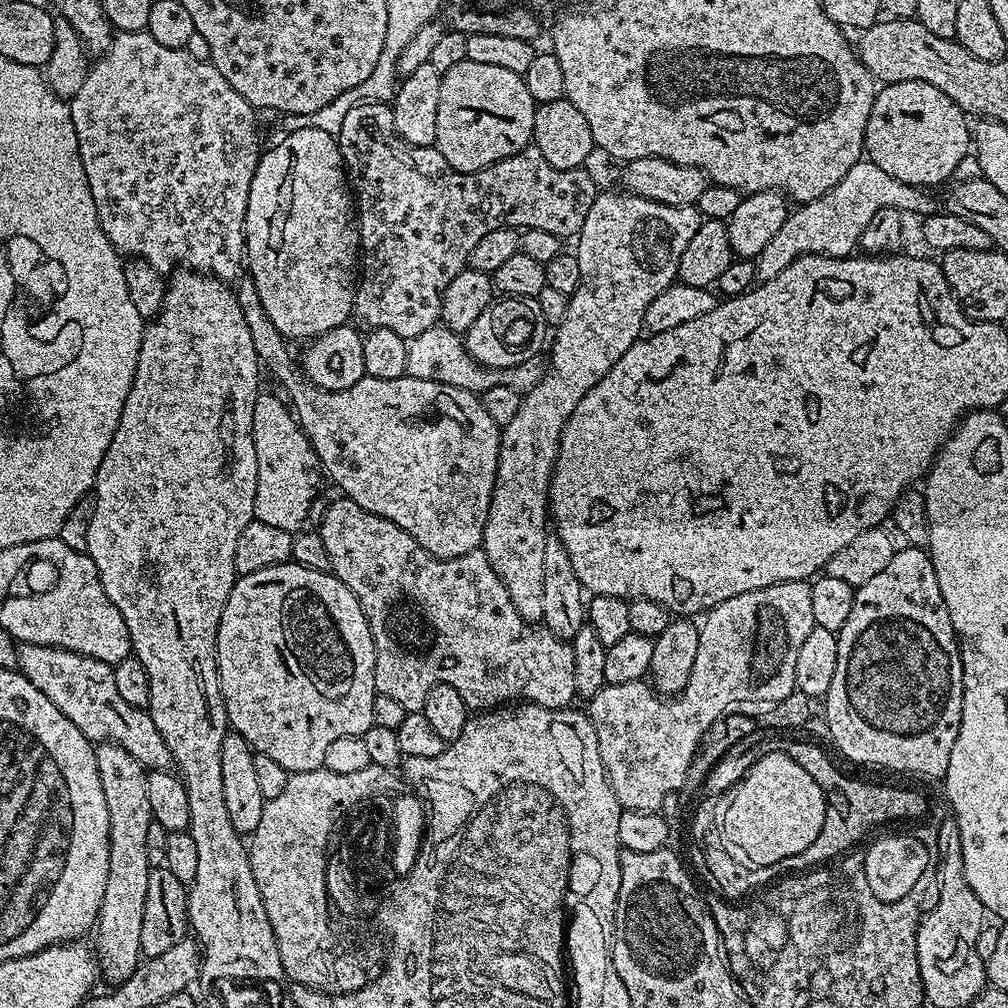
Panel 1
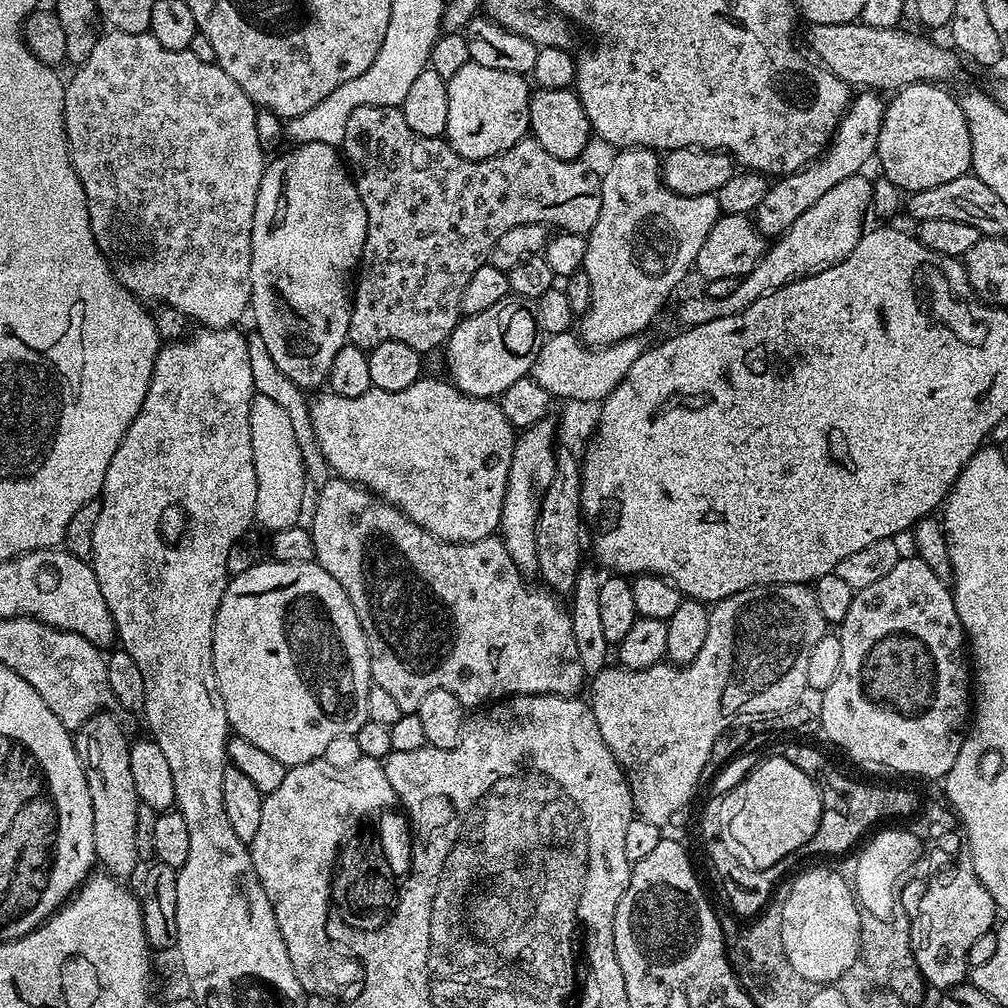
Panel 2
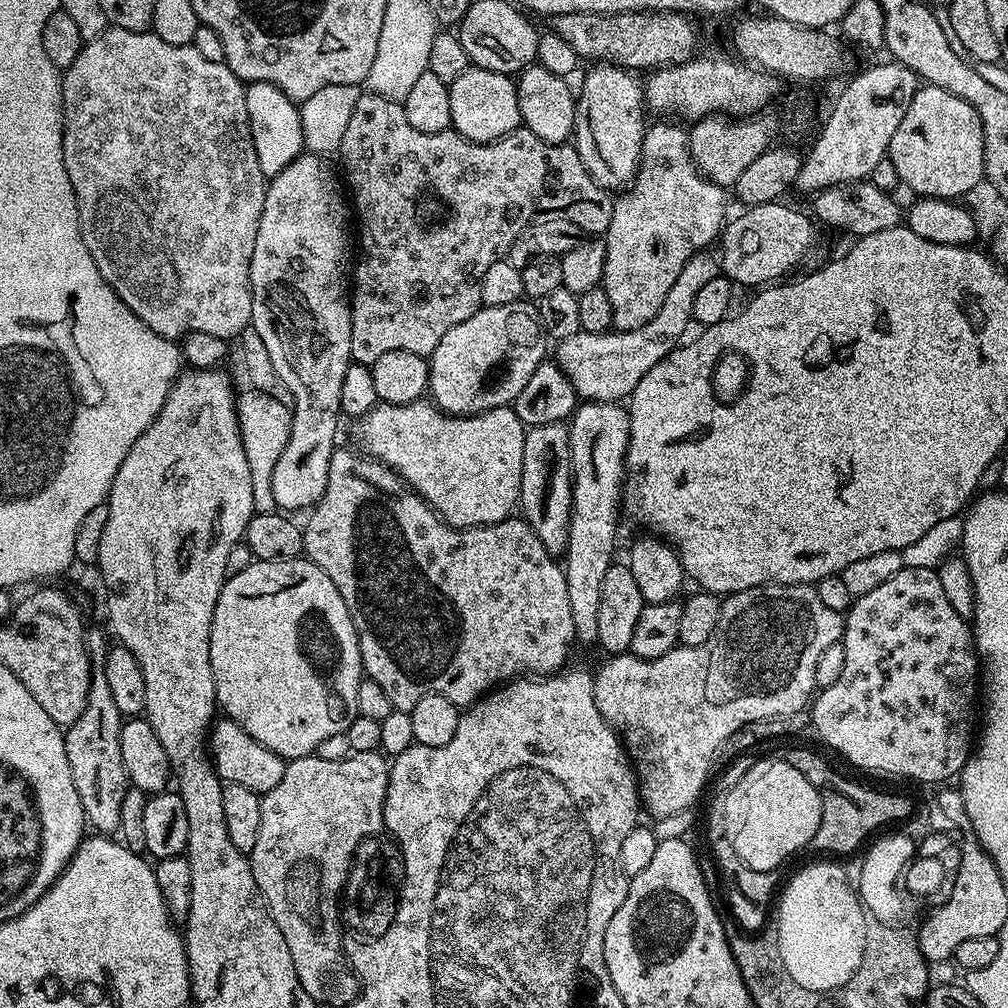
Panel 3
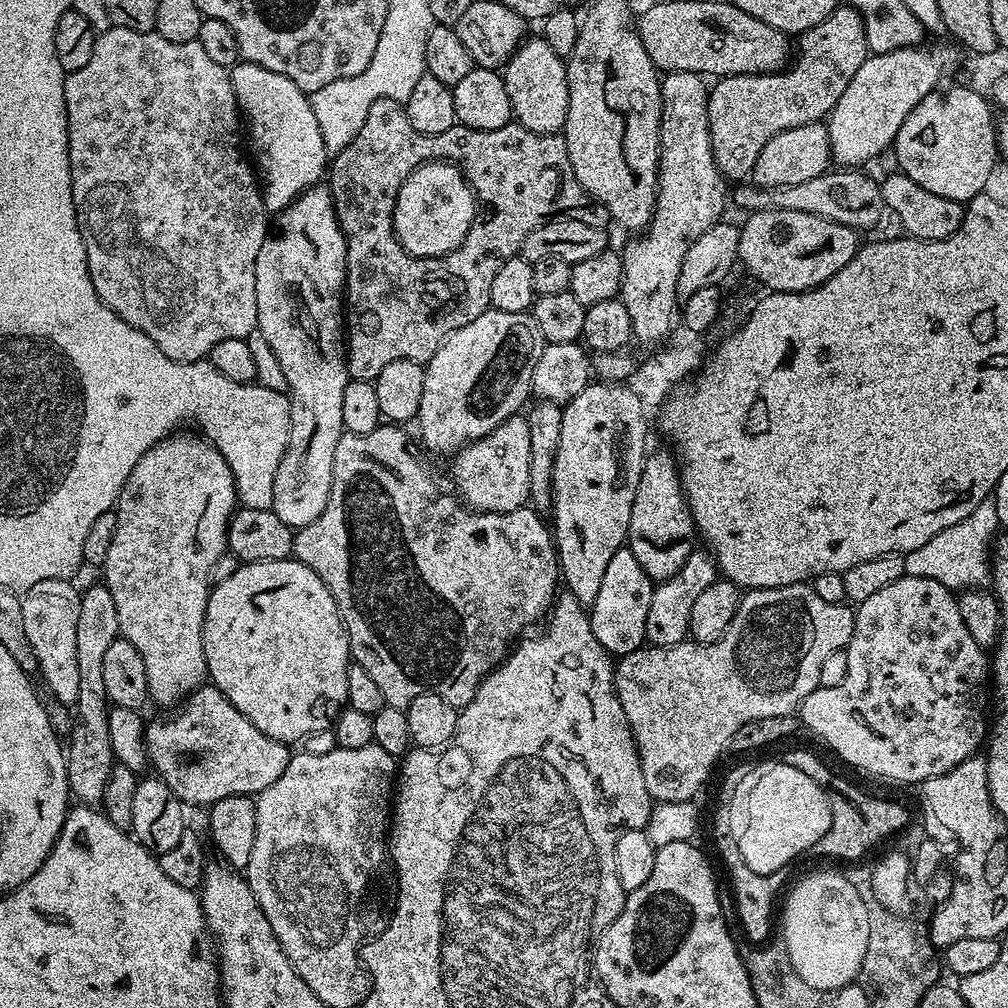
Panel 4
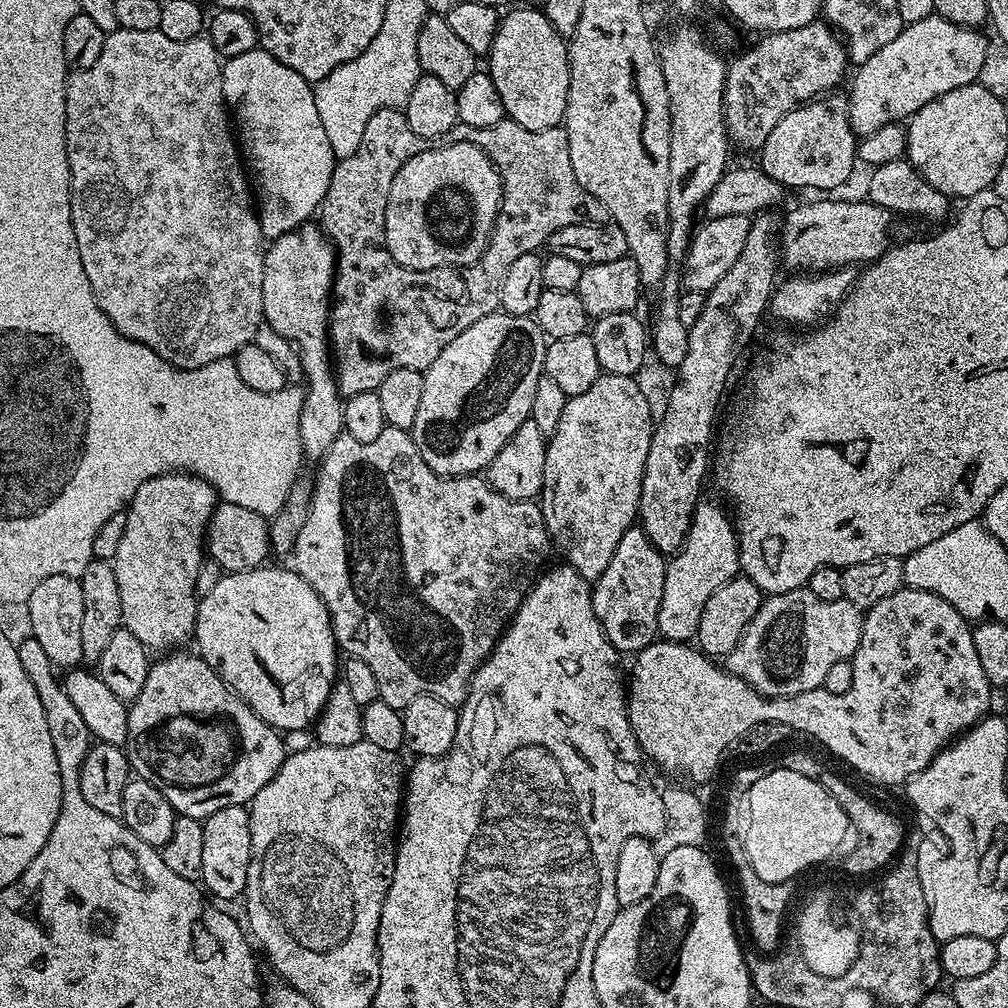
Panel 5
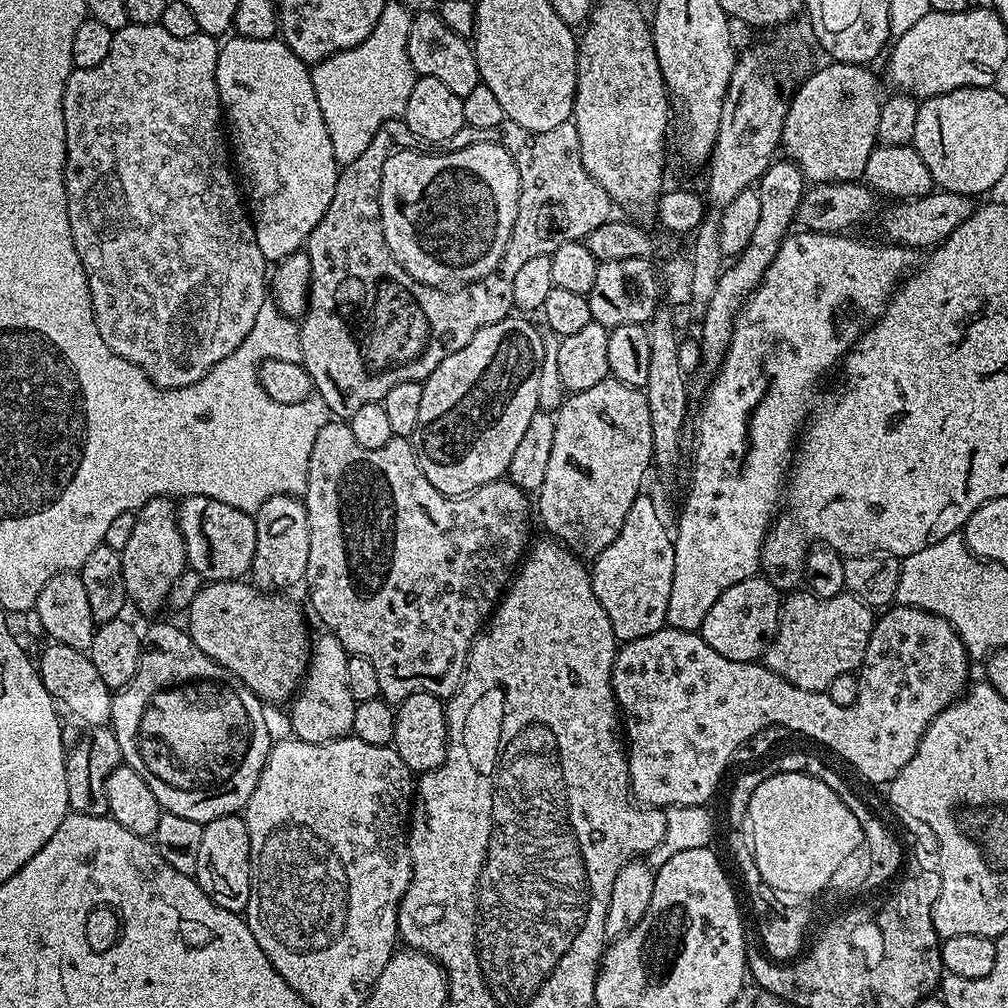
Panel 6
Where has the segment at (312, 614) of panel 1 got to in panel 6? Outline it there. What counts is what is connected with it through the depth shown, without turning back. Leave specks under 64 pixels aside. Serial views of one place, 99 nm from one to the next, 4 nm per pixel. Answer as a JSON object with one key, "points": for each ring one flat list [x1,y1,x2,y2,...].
{"points":[[243,579,217,580,205,583,186,613,186,631,198,650,218,662,218,666,230,670,268,706,287,705,291,701,310,659,308,624,286,597,261,591]]}

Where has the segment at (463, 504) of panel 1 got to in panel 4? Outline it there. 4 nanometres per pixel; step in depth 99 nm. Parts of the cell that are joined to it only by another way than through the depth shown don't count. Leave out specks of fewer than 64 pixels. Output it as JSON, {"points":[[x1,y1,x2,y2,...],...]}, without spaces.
{"points":[[523,415,511,416,481,440,475,440,460,449,451,460,451,487,472,511,513,512,529,503,530,426]]}

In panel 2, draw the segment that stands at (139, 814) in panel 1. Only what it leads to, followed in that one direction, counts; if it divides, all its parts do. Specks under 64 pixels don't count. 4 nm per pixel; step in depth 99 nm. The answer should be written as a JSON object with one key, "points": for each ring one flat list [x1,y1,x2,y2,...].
{"points":[[101,710,95,712,80,728,75,729,74,739,78,758,84,762,86,784,90,786,90,804,94,806,94,848,96,859,102,865,107,875,125,878,135,870,136,864,141,863,138,854,138,810,141,802,138,790,134,788,133,772,130,771,130,736,124,733,124,728,111,716,111,711]]}

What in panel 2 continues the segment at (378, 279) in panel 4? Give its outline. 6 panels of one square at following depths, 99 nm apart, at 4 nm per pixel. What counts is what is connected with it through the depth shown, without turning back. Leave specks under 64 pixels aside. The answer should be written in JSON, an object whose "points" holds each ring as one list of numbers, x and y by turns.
{"points":[[358,106,358,110,354,110,354,114,350,114,350,118,346,118,346,134,344,135,344,142,342,145,342,156,346,161,346,167,352,177,352,181,356,184,358,194,362,198,362,206,366,206,366,242,364,243,364,249,360,255,358,261,358,275,355,277,354,285,356,284,356,292,351,293,350,303,352,305,352,313,350,314,350,326,348,327,347,343,352,344,355,348,363,348,370,350,374,346,378,346,382,342,406,342,406,346,414,346,414,350,421,354,427,354,440,344,443,345,447,341,448,336,456,329,458,321,461,319,462,313,460,311,460,299,462,298,462,290,466,288,466,282,470,280,474,274,474,270,478,270,482,261,487,257,489,250,494,246,494,242,498,242,498,238,502,234,506,234,506,230,510,230,510,226,526,226,527,224,546,224,553,229,561,232,579,232,586,234,594,226,594,222,598,220,598,214,600,213,602,206,602,194,600,193,600,176,597,173,592,173,590,169,584,165,583,159,579,160,563,160,562,158,554,158,554,154,549,154,548,151,542,150,542,146,537,140,531,138,525,138,520,140,514,146,510,146,510,150,506,150,502,154,497,156,491,156,485,160,467,160,459,156,452,147,448,144,447,139,438,136,423,136,418,134,414,130,410,130,410,126,406,126,406,118,403,111,400,108,391,108,390,106]]}

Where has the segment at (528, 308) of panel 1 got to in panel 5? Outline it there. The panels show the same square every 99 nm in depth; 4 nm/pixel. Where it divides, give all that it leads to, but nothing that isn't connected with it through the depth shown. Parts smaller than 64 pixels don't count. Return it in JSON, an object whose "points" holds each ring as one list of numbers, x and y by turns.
{"points":[[497,310,492,315,474,322,474,326,466,326,466,330,462,330,462,334,458,334,458,338,454,338,454,342,450,342,450,346,446,346,446,350,442,350,442,354,438,354,438,358,434,358,431,366,423,371,422,399,418,405,418,415,414,417,414,426,410,431,426,466,433,468,440,476,471,476,483,473,492,459,502,450,502,446,510,442,518,426,522,426,522,422,530,419,534,402,534,386,538,386,538,378,544,375,544,355,547,349,544,331,539,328,532,316,511,316]]}

